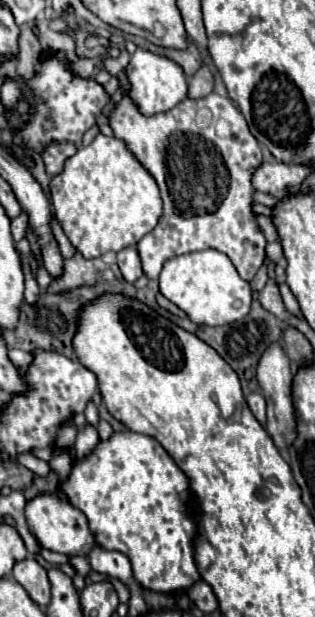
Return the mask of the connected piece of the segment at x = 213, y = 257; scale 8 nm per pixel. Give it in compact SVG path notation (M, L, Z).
M203 249L169 259L159 277L161 293L201 325L227 325L243 319L251 307L251 289L231 259L217 249Z

